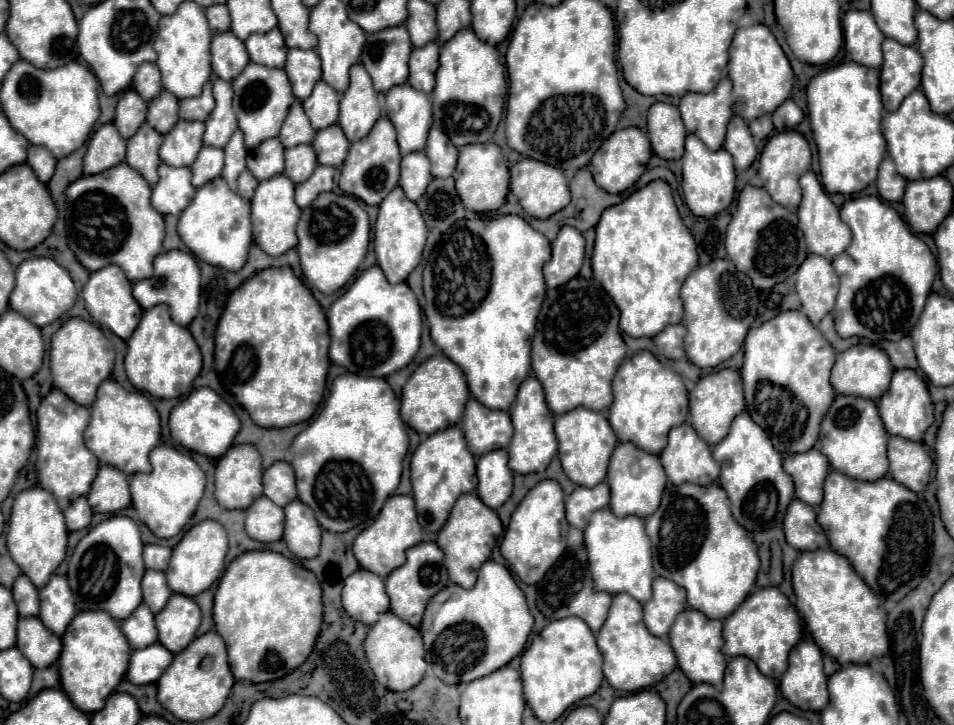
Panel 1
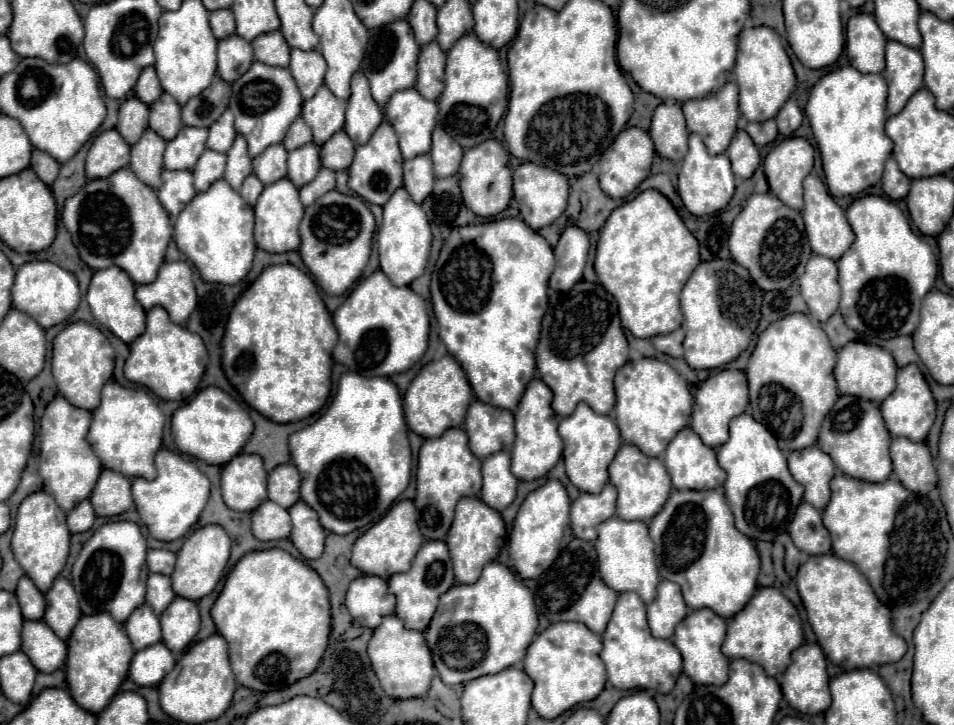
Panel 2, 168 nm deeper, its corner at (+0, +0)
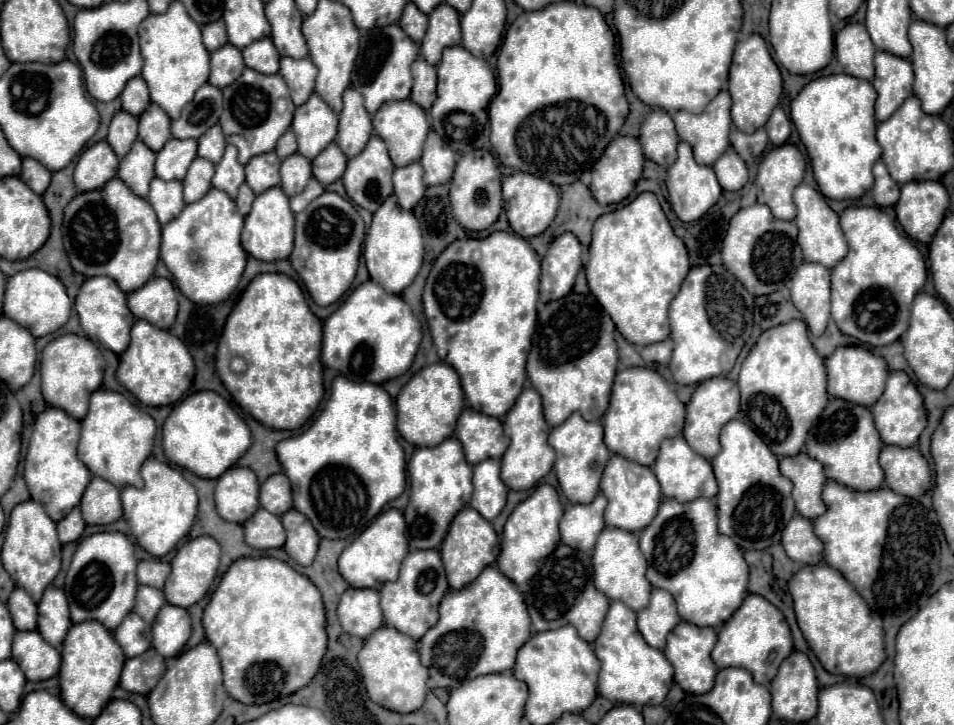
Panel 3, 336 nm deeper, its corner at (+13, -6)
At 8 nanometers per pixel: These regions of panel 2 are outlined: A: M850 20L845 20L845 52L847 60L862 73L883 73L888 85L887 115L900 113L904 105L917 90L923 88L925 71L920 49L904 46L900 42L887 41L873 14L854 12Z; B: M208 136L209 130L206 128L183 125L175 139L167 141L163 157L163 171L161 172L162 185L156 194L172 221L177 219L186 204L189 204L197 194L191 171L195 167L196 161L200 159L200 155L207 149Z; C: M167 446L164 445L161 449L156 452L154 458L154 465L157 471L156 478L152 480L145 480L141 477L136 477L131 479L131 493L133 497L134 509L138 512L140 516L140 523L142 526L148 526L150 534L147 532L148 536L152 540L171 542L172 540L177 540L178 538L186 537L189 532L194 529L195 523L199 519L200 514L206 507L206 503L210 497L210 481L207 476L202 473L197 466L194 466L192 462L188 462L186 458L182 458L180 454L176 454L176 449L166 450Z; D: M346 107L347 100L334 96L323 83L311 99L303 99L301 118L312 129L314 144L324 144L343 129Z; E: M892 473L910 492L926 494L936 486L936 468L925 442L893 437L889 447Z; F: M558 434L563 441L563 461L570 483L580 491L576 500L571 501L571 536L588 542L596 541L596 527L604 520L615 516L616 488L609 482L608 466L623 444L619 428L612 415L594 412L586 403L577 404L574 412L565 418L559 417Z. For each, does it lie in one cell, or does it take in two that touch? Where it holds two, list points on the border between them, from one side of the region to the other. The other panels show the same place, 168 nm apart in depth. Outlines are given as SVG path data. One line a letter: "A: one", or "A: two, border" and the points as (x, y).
A: two, border (887, 41), (884, 47), (883, 72)
B: two, border (163, 169), (188, 169), (190, 171)
C: one
D: one
E: one
F: two, border (607, 482), (596, 493), (588, 491), (580, 493)

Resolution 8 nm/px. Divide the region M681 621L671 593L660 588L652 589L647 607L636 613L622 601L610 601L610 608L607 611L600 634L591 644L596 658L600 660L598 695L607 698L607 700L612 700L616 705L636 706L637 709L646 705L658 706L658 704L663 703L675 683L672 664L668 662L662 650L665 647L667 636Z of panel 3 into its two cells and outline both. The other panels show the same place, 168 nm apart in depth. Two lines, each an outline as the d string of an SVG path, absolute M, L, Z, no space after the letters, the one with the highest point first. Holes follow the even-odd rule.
M653 588L646 608L636 612L639 633L648 646L663 650L667 636L681 623L671 593L660 588Z
M610 601L610 608L604 619L603 627L597 639L592 642L593 651L596 658L600 660L600 672L598 675L598 695L612 700L616 705L636 706L640 709L642 706L658 706L666 700L666 696L672 685L674 685L674 673L671 662L668 662L665 653L648 646L639 633L637 627L637 615L629 606L622 601Z

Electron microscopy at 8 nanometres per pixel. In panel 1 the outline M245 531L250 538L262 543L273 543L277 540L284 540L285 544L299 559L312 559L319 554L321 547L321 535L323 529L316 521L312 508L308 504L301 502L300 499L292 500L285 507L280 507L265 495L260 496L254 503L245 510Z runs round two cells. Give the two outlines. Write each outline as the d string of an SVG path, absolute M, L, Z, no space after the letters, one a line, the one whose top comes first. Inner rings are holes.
M265 495L245 510L245 531L250 538L262 543L281 540L285 527L285 512Z
M300 499L292 500L283 507L285 512L285 527L282 540L299 559L312 559L319 554L323 529L316 521L312 508Z

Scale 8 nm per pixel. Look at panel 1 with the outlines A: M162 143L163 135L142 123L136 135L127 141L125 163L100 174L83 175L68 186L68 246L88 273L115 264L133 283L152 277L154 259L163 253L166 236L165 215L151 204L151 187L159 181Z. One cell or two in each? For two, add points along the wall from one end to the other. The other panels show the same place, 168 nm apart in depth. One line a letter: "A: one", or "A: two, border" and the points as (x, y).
A: two, border (125, 163), (133, 167), (150, 187)

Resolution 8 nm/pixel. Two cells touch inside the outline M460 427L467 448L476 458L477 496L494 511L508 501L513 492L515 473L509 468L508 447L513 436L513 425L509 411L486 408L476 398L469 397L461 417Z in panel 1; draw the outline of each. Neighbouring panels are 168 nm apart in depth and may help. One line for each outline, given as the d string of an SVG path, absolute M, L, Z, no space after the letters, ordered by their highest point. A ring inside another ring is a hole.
M471 396L465 405L460 427L467 448L475 458L498 449L508 449L513 436L509 411L486 408Z
M498 449L476 458L477 496L494 511L503 506L513 492L515 473L508 462L507 449Z

